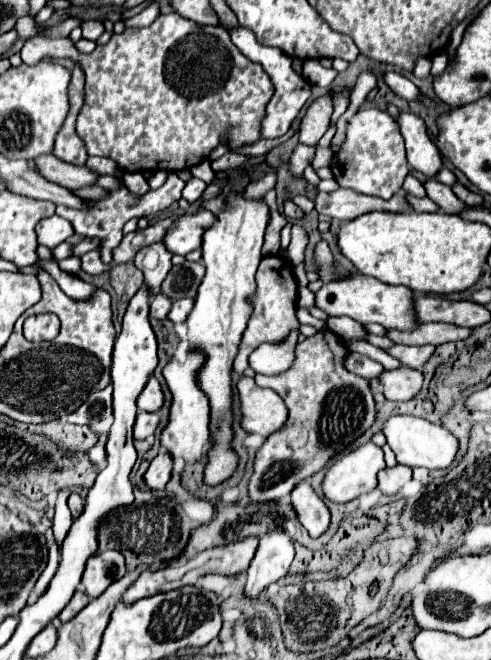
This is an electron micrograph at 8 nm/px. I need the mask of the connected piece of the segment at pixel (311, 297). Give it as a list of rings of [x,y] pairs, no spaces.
[[[299,286],[297,288],[297,304],[301,308],[311,308],[315,306],[315,294],[307,288],[307,286]]]

